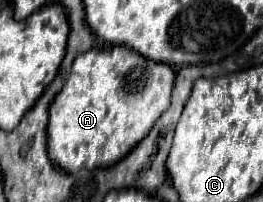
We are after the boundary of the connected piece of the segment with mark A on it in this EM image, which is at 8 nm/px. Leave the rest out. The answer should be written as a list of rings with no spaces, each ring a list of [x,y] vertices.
[[[99,46],[83,52],[75,58],[71,74],[49,106],[47,144],[51,162],[69,174],[77,174],[81,168],[107,168],[127,156],[153,128],[161,114],[169,108],[169,98],[175,82],[175,70],[169,64],[153,62],[135,54],[127,46]]]

